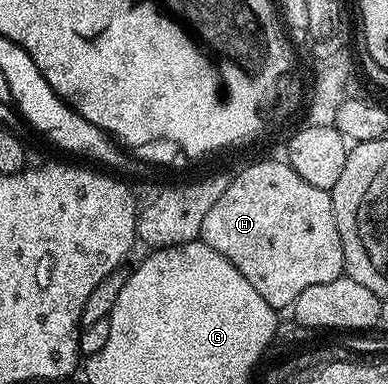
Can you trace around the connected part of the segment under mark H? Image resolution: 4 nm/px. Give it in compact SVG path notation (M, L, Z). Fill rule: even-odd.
M286 161L254 162L248 172L231 186L206 222L206 237L202 240L213 248L261 296L276 308L294 307L297 296L313 284L329 284L329 280L344 277L341 236L331 207L331 195L313 188L309 180L301 180Z

